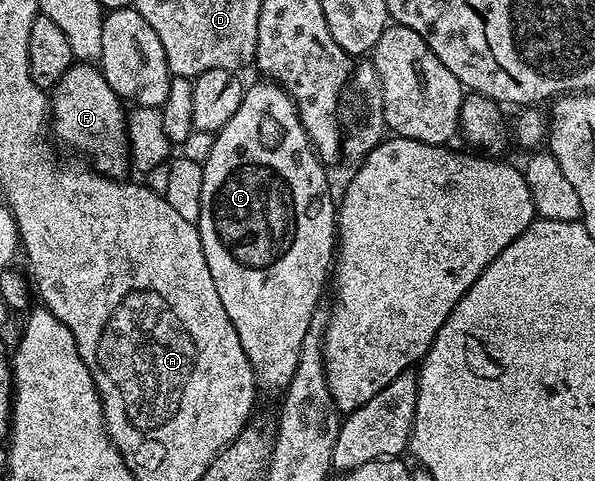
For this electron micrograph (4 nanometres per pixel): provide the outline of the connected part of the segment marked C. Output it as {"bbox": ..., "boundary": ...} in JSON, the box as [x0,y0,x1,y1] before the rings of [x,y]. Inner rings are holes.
{"bbox":[196,80,337,391],"boundary":[[[260,80],[246,89],[243,100],[239,104],[239,112],[227,120],[223,129],[218,130],[210,155],[203,163],[203,200],[199,208],[199,220],[196,228],[201,234],[203,256],[207,256],[207,268],[211,268],[211,280],[215,280],[215,289],[219,292],[219,300],[223,300],[223,308],[227,308],[227,316],[231,316],[231,324],[235,324],[235,332],[239,332],[239,344],[243,344],[243,352],[247,352],[247,360],[251,364],[257,385],[262,391],[284,391],[291,384],[291,376],[295,376],[295,364],[299,364],[299,352],[303,348],[303,336],[307,336],[307,328],[311,324],[311,316],[322,305],[321,293],[327,290],[331,278],[331,267],[335,262],[335,235],[337,232],[337,212],[335,198],[325,194],[329,182],[325,179],[326,163],[317,156],[309,142],[309,137],[291,96],[272,80]]]}

